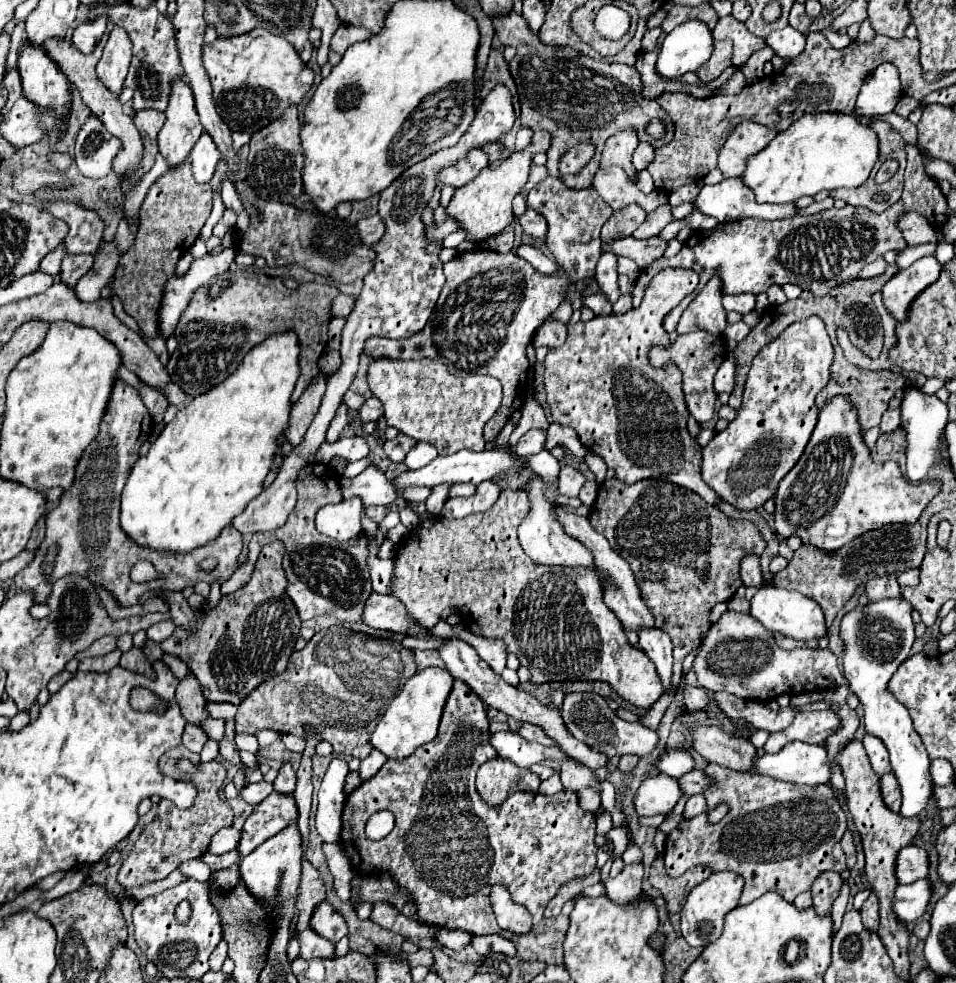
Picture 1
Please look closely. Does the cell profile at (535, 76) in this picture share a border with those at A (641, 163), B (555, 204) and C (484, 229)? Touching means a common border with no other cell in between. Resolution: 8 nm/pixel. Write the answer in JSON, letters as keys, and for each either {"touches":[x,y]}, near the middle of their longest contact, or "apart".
{"A":{"touches":[646,141]},"B":{"touches":[571,187]},"C":{"touches":[548,135]}}

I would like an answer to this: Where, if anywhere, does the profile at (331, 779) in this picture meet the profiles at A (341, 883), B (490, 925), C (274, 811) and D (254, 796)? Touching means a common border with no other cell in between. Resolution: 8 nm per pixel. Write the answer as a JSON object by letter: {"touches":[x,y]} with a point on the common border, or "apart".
{"A":{"touches":[330,842]},"B":{"touches":[340,818]},"C":"apart","D":"apart"}

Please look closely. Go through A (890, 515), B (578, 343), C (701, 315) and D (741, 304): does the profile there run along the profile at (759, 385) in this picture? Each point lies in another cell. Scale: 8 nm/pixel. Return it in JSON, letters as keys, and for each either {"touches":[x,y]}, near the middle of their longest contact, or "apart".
{"A":{"touches":[800,456]},"B":{"touches":[704,480]},"C":"apart","D":"apart"}

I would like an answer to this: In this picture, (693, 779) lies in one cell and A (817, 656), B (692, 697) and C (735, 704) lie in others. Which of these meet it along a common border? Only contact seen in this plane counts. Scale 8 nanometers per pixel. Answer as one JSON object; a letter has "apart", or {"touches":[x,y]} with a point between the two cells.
{"A":"apart","B":"apart","C":"apart"}

